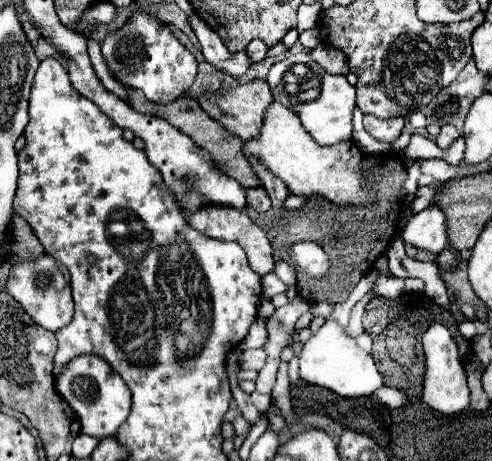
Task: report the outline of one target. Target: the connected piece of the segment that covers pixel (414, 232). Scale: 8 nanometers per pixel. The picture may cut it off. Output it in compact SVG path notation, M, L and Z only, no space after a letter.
M431 203L427 209L409 219L409 223L401 229L399 237L413 247L439 253L449 245L443 209L437 203Z

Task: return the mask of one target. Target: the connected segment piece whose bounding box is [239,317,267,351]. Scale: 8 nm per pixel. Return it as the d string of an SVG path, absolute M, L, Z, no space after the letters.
M255 319L255 323L251 325L247 337L239 343L239 349L245 351L245 349L255 349L255 347L263 347L267 341L267 323L263 319Z

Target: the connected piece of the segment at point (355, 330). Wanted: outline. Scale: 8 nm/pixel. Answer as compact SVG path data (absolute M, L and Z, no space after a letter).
M367 293L361 301L357 301L355 303L355 307L353 307L353 311L351 311L351 323L349 323L349 327L347 327L347 333L351 335L351 337L357 337L357 335L361 335L363 333L363 325L361 325L361 317L363 317L363 311L365 311L365 305L373 299L375 295L373 293Z

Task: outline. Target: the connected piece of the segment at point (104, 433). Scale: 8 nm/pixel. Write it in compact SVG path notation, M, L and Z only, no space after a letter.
M97 355L73 357L59 373L57 389L63 399L71 405L81 421L81 431L85 435L103 439L117 433L121 423L129 417L131 411L131 391L125 381L111 369L107 361Z

